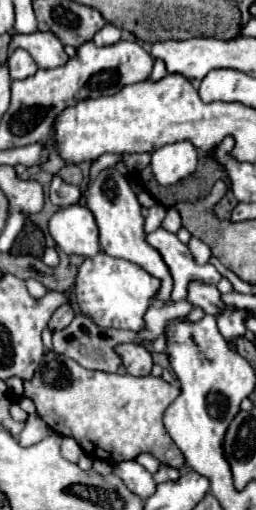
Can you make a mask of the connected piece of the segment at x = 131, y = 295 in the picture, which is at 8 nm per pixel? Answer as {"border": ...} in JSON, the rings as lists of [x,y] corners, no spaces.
{"border":[[[102,251],[94,257],[86,257],[76,275],[76,301],[80,311],[104,329],[140,331],[142,315],[152,303],[154,291],[158,291],[158,279],[146,275],[146,271],[140,267],[134,267],[134,263],[126,263],[126,259],[114,259]]]}

